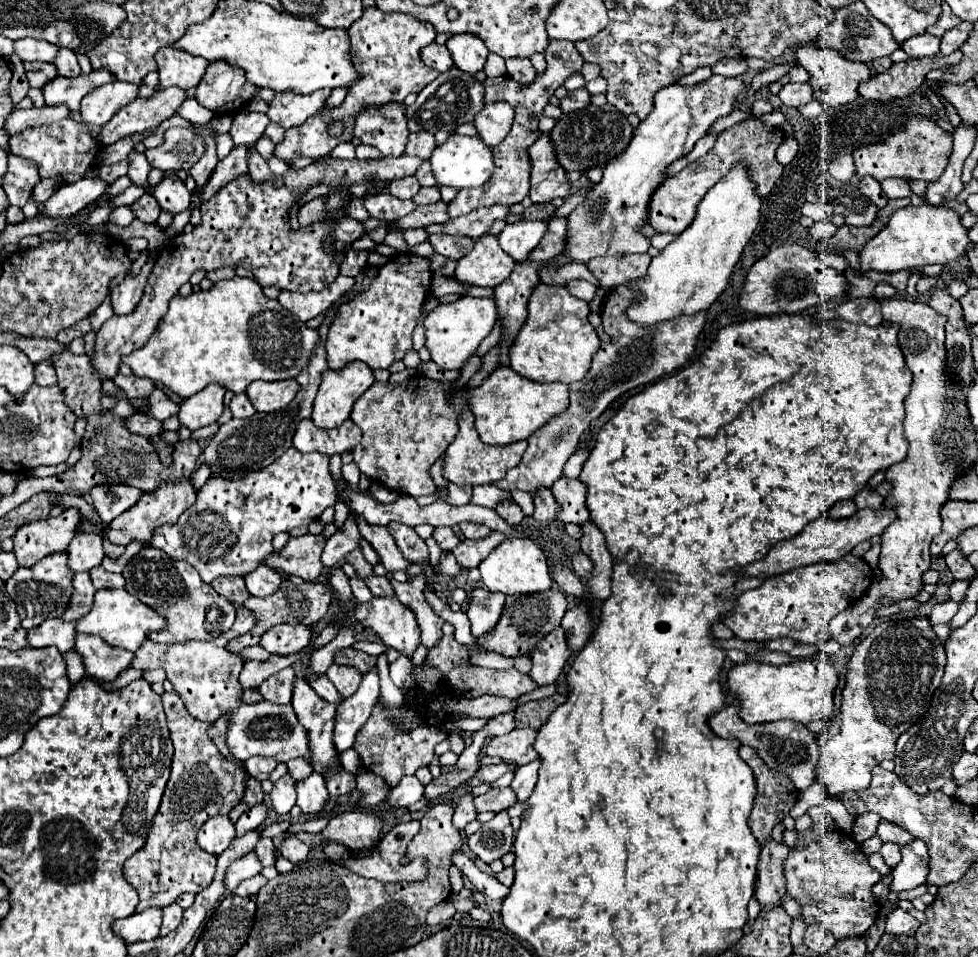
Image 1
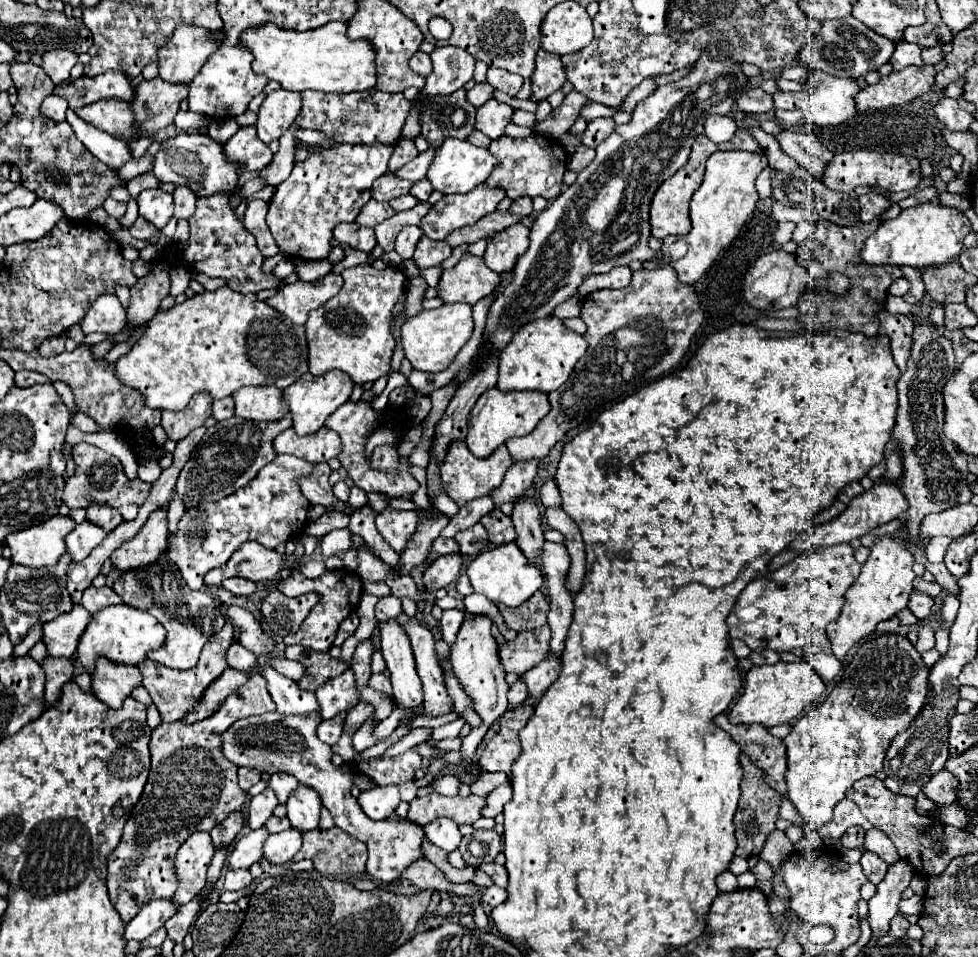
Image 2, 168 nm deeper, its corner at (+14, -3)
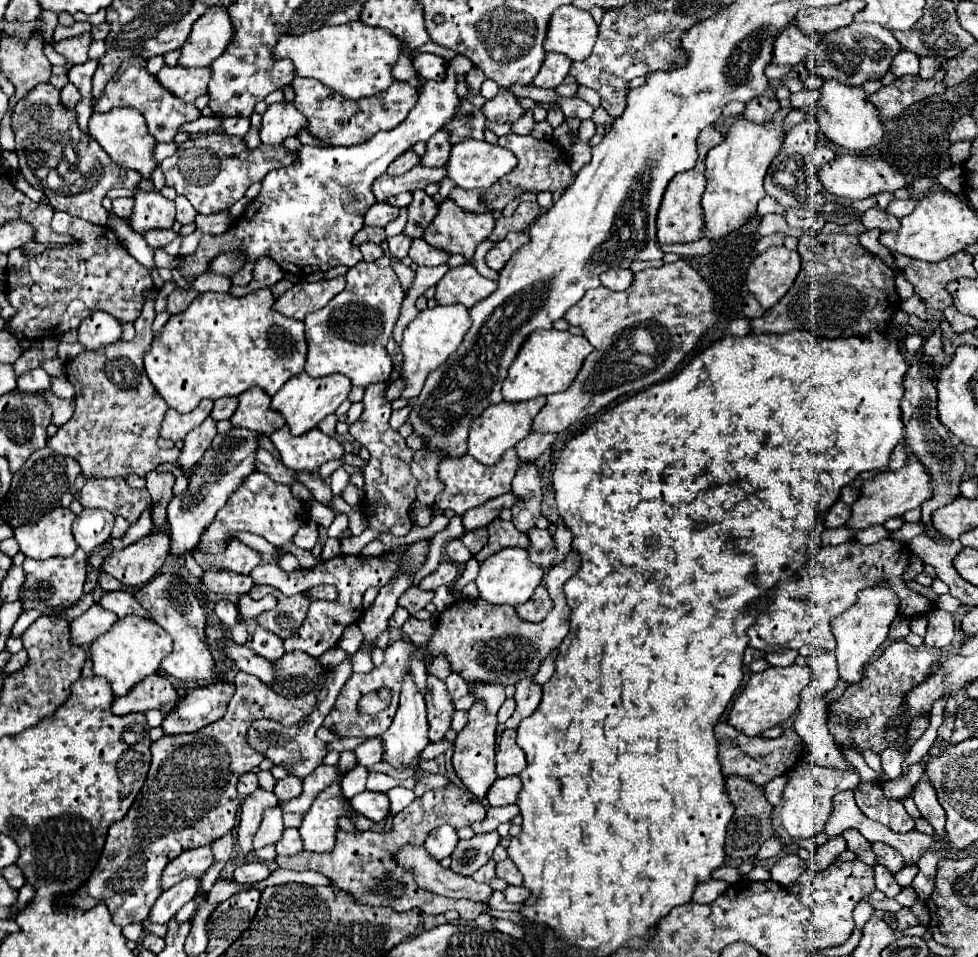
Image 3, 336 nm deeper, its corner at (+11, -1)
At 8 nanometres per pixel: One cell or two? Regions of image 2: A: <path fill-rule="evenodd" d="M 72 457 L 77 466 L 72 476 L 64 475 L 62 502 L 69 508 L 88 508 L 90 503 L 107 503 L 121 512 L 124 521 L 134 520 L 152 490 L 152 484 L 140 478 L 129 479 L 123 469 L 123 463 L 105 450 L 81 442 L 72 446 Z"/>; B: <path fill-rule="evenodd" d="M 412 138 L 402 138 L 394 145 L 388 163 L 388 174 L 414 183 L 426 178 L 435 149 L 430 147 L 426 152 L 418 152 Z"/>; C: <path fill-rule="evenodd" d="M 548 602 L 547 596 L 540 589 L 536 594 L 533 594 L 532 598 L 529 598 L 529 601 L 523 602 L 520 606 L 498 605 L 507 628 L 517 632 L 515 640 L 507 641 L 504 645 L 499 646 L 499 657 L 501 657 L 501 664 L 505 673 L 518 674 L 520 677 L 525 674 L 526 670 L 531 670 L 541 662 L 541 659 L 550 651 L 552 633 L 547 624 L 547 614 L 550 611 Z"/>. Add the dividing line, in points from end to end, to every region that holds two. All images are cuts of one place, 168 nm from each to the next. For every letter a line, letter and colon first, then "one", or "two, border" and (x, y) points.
A: one
B: two, border (420, 153), (396, 170), (388, 171)
C: two, border (546, 624), (544, 623), (539, 627), (517, 633)

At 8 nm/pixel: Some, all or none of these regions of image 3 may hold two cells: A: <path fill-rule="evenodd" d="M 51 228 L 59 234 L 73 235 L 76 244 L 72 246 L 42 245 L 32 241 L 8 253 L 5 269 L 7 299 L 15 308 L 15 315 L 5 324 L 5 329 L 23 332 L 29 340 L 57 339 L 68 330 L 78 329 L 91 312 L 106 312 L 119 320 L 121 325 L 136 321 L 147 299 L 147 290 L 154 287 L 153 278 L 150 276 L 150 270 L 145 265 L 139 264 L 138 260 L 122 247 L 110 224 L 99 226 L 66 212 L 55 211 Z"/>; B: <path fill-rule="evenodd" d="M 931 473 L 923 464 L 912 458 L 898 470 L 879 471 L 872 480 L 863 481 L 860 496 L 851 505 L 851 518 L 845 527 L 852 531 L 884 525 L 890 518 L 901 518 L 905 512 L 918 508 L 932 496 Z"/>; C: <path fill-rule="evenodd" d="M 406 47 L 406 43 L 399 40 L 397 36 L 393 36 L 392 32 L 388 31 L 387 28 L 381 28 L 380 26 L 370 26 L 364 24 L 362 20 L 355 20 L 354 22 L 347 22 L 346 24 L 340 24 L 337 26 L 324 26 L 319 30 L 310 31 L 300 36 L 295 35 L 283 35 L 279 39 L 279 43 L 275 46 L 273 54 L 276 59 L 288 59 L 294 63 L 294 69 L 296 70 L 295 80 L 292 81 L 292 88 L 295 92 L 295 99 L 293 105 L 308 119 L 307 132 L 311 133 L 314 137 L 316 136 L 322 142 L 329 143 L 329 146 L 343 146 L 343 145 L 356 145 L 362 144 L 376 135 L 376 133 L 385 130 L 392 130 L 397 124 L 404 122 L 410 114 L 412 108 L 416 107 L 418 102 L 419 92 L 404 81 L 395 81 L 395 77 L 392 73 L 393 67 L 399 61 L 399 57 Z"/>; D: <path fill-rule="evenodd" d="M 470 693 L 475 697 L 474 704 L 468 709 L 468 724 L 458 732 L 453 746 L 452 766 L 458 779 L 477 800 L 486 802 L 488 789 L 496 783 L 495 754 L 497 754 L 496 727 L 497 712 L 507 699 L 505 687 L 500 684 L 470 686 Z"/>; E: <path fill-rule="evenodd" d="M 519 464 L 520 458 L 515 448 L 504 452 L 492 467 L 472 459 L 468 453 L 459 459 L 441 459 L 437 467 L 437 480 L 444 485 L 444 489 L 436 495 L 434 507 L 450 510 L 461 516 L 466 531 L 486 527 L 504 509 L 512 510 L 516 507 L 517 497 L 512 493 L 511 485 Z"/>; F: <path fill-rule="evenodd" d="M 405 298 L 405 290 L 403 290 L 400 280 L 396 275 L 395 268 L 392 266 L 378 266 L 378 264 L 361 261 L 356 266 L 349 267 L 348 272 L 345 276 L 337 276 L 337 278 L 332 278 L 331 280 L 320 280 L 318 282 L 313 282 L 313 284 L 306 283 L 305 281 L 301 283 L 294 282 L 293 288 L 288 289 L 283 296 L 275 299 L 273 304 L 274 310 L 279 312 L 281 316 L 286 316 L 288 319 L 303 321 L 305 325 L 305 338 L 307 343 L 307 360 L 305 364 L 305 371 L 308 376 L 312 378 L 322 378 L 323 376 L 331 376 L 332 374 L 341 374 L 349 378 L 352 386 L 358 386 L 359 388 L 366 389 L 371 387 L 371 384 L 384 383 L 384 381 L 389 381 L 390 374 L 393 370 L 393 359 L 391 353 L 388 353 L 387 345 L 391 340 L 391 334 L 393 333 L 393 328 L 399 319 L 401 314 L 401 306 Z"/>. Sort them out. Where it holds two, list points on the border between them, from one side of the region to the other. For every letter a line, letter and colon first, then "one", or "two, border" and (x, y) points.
A: one
B: one
C: two, border (296, 77), (318, 79), (354, 99), (378, 94), (395, 81)
D: one
E: two, border (510, 491), (505, 491), (476, 507), (472, 507), (462, 517)
F: two, border (345, 276), (345, 284), (340, 291), (321, 308), (308, 313), (303, 320)

